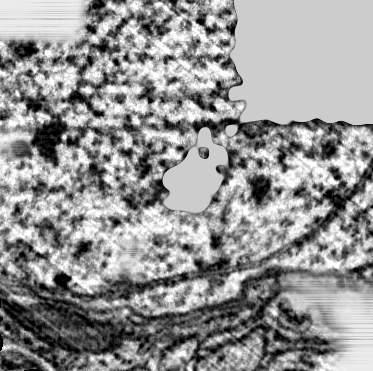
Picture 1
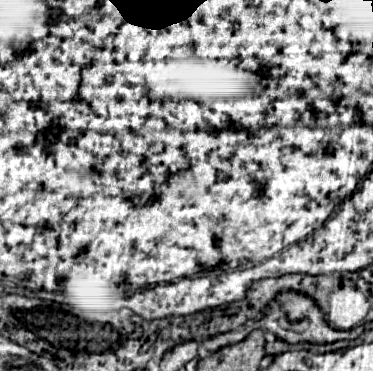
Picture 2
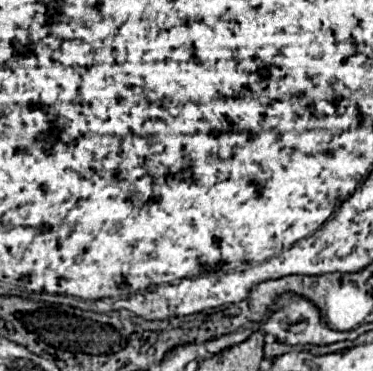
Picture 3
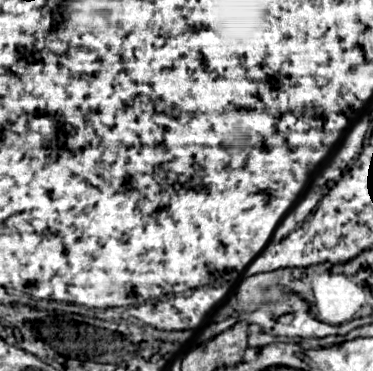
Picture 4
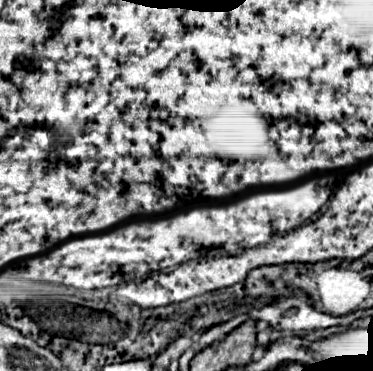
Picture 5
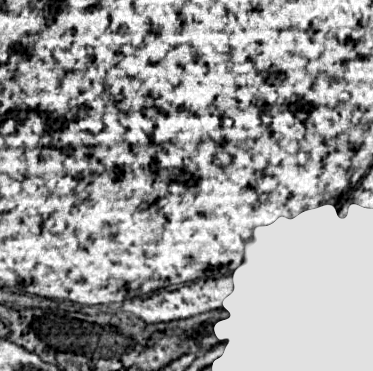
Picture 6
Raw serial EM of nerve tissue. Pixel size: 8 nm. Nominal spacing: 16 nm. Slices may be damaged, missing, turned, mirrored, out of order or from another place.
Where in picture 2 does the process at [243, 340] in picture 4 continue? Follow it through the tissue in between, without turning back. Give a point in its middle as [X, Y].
[243, 359]

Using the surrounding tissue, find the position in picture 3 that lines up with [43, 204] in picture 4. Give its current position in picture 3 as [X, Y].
[37, 199]

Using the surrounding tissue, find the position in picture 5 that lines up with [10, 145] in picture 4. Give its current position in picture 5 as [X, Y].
[9, 156]

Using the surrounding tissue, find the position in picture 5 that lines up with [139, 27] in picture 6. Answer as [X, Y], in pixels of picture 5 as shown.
[142, 36]

